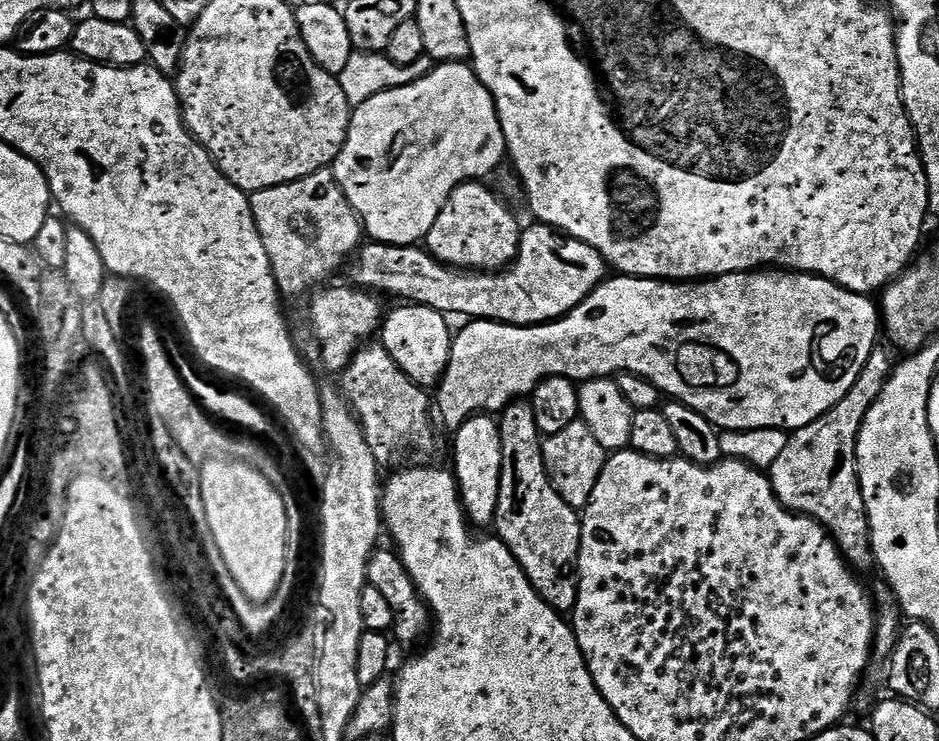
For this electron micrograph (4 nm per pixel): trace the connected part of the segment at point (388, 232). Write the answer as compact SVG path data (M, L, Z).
M437 63L431 72L428 72L422 78L418 78L417 81L410 82L408 85L404 85L398 89L390 89L384 93L376 94L368 102L362 102L361 105L354 108L352 121L348 127L348 137L338 154L334 171L336 181L342 186L342 190L346 194L346 198L350 202L352 209L356 211L356 215L360 218L363 231L367 235L369 232L372 235L369 237L375 243L416 246L427 237L428 231L434 226L434 222L438 222L438 214L442 214L442 206L446 206L450 194L454 194L456 187L460 184L480 182L488 178L484 176L490 175L500 163L505 163L507 150L506 138L502 134L502 122L500 121L500 115L496 109L494 98L490 94L490 90L486 90L486 86L478 78L478 74L471 63Z

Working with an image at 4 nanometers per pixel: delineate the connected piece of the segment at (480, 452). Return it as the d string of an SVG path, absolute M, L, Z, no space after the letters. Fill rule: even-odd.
M477 414L471 416L462 426L455 429L456 438L452 442L452 464L451 471L456 477L456 484L460 488L460 501L464 504L464 515L467 516L469 525L477 529L484 528L493 523L498 510L498 494L502 490L502 434L497 417L492 414Z

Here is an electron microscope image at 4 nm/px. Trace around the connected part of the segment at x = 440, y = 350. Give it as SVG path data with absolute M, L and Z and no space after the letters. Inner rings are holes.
M405 303L403 306L387 313L379 333L378 340L385 350L398 362L407 376L415 384L425 390L432 390L444 379L444 371L448 369L452 342L454 339L453 329L448 329L445 313L427 308L421 304Z

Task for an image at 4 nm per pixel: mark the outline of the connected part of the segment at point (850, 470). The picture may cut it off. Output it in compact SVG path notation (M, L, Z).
M883 346L873 348L862 374L858 374L858 382L850 386L846 398L838 402L838 406L822 414L822 418L810 422L810 426L795 429L789 435L782 454L778 454L778 458L774 461L774 466L766 472L768 479L772 481L772 489L780 505L798 516L809 516L812 520L818 521L832 537L832 541L840 549L845 560L856 570L873 563L872 531L866 514L866 502L862 498L856 465L856 439L862 430L870 406L878 398L878 394L882 394L893 369L894 360L892 362L891 354Z

